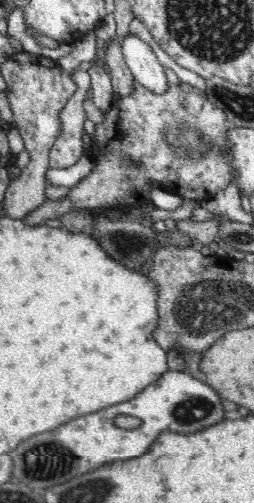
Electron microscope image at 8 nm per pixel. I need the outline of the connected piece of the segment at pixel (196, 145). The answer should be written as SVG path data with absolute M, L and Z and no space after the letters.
M138 82L138 94L134 98L132 96L130 98L116 96L116 98L118 100L110 116L106 116L106 120L96 126L100 138L94 144L94 150L90 154L96 160L96 170L84 182L74 186L64 200L58 200L58 202L48 200L38 210L28 214L22 220L28 228L46 226L48 222L62 220L64 216L72 212L80 212L80 210L90 212L92 216L102 216L108 212L122 212L122 210L126 212L130 208L142 208L146 204L152 204L152 192L150 192L152 182L160 184L166 190L172 190L180 198L192 198L192 200L202 200L202 202L208 202L218 192L226 190L228 182L232 180L230 158L220 154L220 150L226 152L228 148L226 144L228 122L226 122L224 112L218 112L218 108L214 108L214 104L206 100L206 96L202 98L202 94L190 88L188 84L184 84L184 88L170 84L170 92L164 96L158 96L158 94L148 92Z

